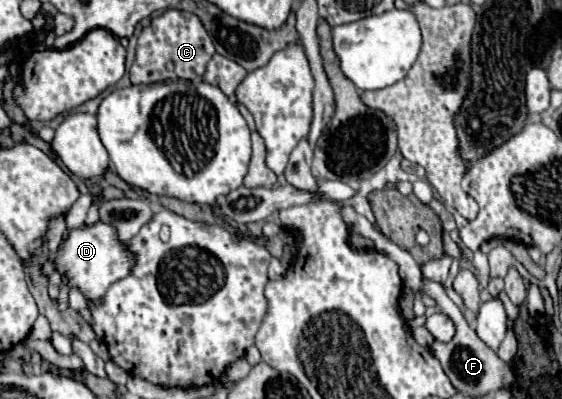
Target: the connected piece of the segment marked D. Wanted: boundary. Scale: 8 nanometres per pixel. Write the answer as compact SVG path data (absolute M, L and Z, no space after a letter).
M96 221L94 225L80 225L76 229L70 229L68 237L60 241L56 259L48 259L42 267L42 273L44 277L50 277L54 271L58 271L60 277L68 279L70 289L82 291L88 303L100 305L104 301L108 287L118 279L128 277L134 265L136 265L136 255L130 251L130 247L124 241L118 239L116 229L110 223Z

